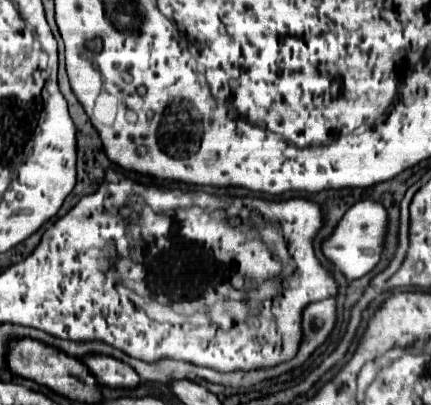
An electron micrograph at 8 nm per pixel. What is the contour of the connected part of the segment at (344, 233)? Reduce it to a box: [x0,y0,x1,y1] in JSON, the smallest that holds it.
[322,200,388,280]

